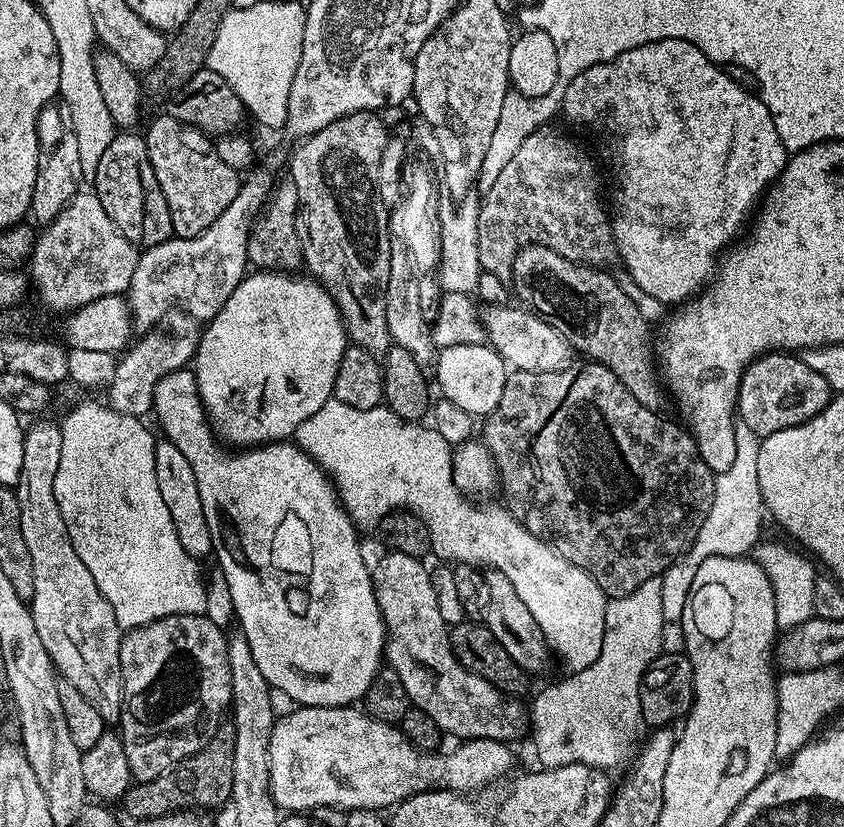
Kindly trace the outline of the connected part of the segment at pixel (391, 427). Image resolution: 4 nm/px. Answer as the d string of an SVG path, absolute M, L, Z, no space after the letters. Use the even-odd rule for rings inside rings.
M333 398L324 403L322 410L310 414L310 418L298 426L294 443L327 472L340 503L357 529L375 529L382 517L389 516L391 512L415 512L422 522L426 522L432 539L432 552L444 559L441 561L473 566L484 564L485 569L502 570L502 574L506 574L506 578L510 578L514 585L514 594L518 594L518 598L526 602L530 614L534 614L534 622L538 622L544 631L549 645L561 652L560 660L568 667L567 671L578 673L586 670L598 658L604 637L606 597L598 582L594 582L589 572L574 566L574 562L566 562L566 558L562 558L562 554L551 548L546 540L527 532L507 507L475 508L468 501L471 499L452 480L453 445L448 444L435 428L420 427L424 426L398 418L398 414L394 414L387 406L354 410L354 406L346 406L346 402L338 402Z

